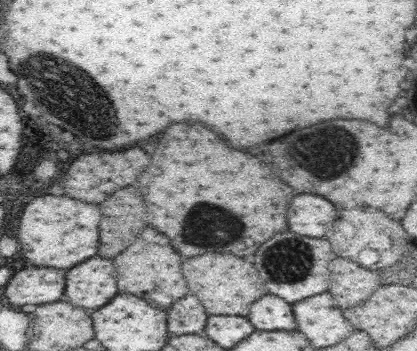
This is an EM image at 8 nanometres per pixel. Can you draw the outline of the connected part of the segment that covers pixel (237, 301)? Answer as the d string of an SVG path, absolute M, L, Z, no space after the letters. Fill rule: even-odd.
M200 255L186 259L182 263L184 279L192 291L204 305L208 315L248 315L250 305L266 293L264 281L258 271L250 263L250 287L248 287L248 261L234 255Z

